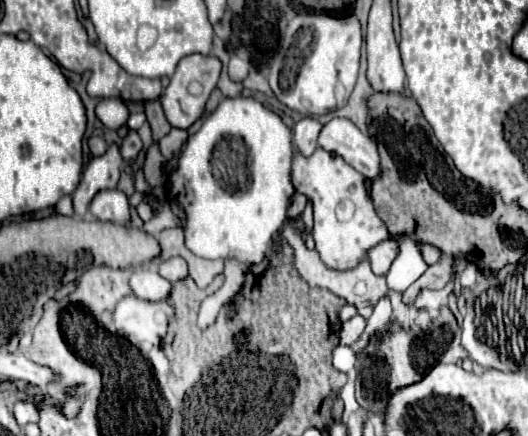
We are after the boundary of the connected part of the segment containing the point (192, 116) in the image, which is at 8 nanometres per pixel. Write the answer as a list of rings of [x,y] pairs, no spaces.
[[[188,55],[188,57],[184,57],[178,63],[178,69],[172,75],[170,85],[160,95],[160,103],[162,103],[164,115],[166,115],[166,119],[168,119],[168,123],[172,127],[188,129],[190,125],[194,125],[204,115],[206,101],[208,101],[212,89],[218,83],[220,67],[222,67],[222,63],[216,57],[212,57],[212,55]]]

